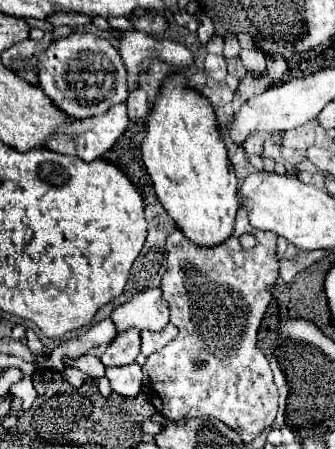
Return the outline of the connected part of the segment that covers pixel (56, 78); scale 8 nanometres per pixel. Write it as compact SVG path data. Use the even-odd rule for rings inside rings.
M72 33L70 37L52 41L44 55L40 55L38 79L38 87L46 97L72 119L102 115L112 105L124 103L128 97L126 67L118 51L108 39L100 39L92 33Z

